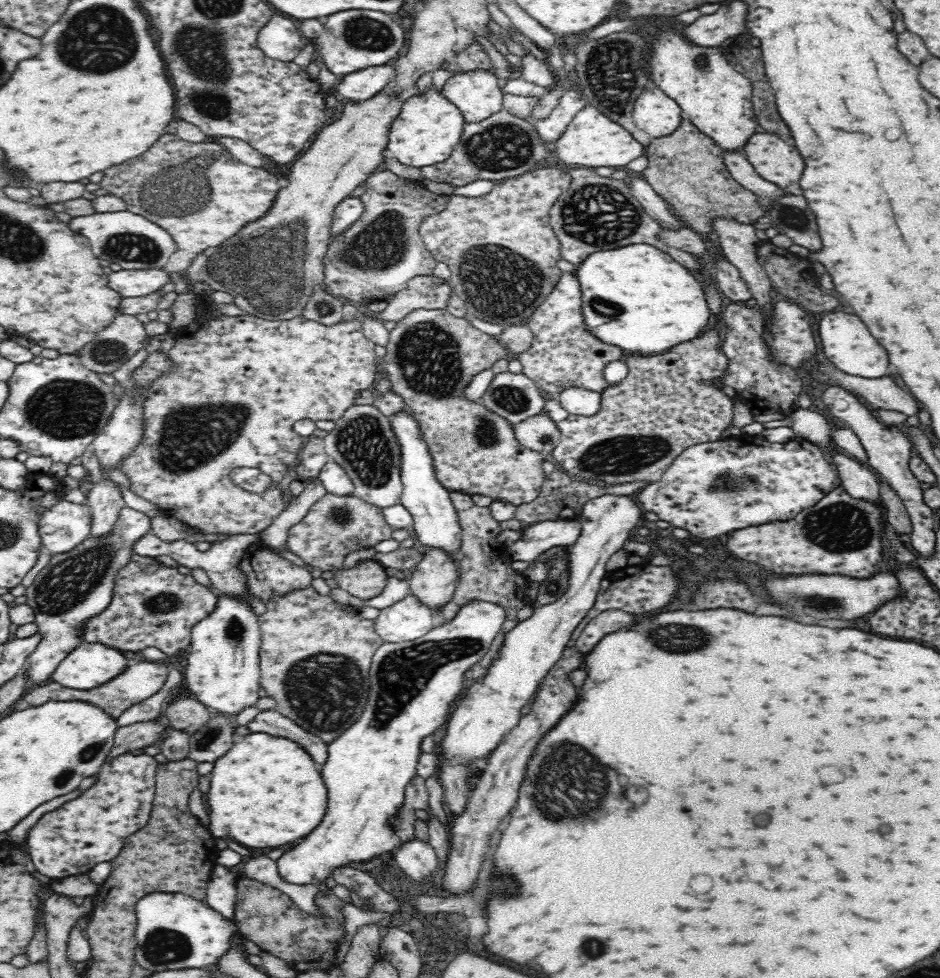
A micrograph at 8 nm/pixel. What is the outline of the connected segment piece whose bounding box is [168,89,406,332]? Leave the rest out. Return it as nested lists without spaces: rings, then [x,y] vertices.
[[[385,89],[376,93],[376,96],[372,96],[370,100],[346,103],[342,116],[322,128],[307,150],[294,161],[290,174],[287,176],[289,184],[278,191],[267,214],[261,219],[244,225],[222,244],[199,252],[190,266],[185,269],[185,282],[188,284],[188,290],[180,293],[169,308],[173,316],[171,323],[168,324],[170,331],[173,332],[181,326],[197,321],[196,294],[194,293],[196,282],[210,284],[213,290],[244,296],[248,304],[252,306],[252,310],[248,308],[248,312],[262,319],[290,320],[301,316],[313,290],[323,286],[323,260],[332,238],[330,228],[334,209],[344,198],[350,196],[354,188],[358,188],[361,183],[368,180],[372,173],[380,169],[387,151],[390,124],[400,114],[405,100],[406,95],[391,94]]]

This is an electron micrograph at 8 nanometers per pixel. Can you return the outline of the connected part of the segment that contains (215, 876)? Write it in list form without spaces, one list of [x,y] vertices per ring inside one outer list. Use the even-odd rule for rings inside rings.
[[[216,863],[208,882],[206,904],[224,918],[232,920],[237,899],[237,875]]]

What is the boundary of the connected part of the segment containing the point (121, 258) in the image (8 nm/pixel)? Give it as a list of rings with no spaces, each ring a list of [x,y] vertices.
[[[128,210],[77,216],[67,225],[89,240],[94,254],[99,259],[119,263],[126,270],[164,268],[170,256],[177,250],[176,243],[169,232],[148,220],[147,217]]]

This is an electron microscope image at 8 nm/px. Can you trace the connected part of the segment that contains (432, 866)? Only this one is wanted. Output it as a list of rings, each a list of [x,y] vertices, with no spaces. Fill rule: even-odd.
[[[412,838],[412,842],[404,842],[394,852],[398,866],[412,881],[422,884],[440,867],[438,856],[429,842]]]

